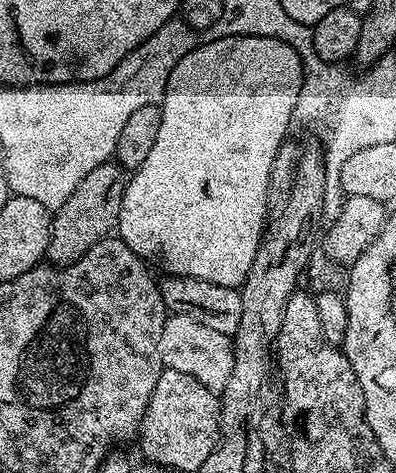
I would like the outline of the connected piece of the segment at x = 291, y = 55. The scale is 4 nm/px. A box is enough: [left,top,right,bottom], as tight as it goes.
[117,34,303,285]

